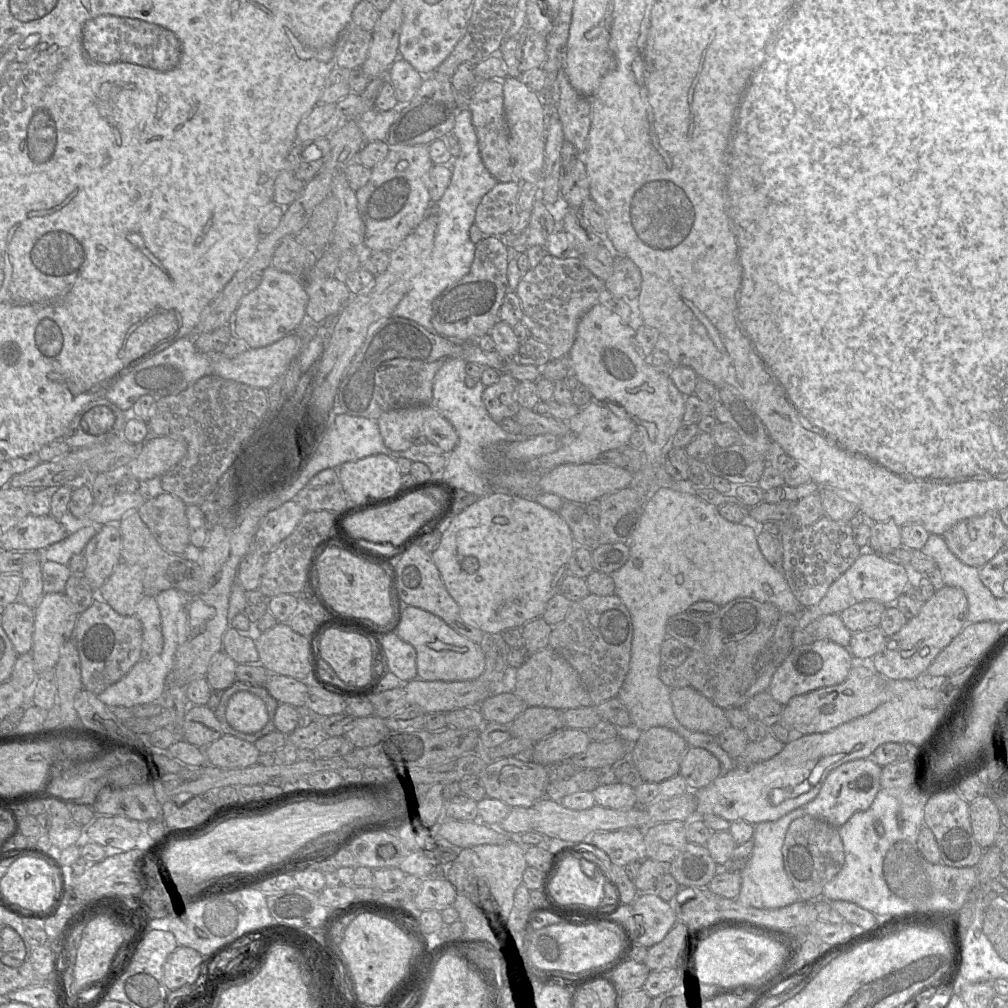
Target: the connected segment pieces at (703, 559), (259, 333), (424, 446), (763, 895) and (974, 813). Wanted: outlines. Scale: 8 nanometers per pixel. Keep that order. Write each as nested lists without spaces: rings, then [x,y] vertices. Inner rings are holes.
[[[660,487],[644,504],[627,542],[630,558],[620,569],[610,574],[615,583],[614,594],[629,610],[633,625],[629,668],[616,696],[629,713],[632,728],[639,732],[652,727],[666,727],[673,730],[684,738],[688,747],[704,748],[711,752],[720,762],[721,774],[735,767],[735,759],[720,747],[714,736],[689,730],[678,722],[670,698],[672,688],[665,685],[659,677],[662,664],[660,651],[667,637],[667,620],[675,614],[685,612],[697,601],[709,601],[721,607],[736,598],[750,597],[761,602],[772,603],[781,613],[796,614],[806,608],[792,593],[783,573],[783,563],[782,571],[779,571],[761,553],[757,543],[757,530],[752,522],[743,524],[726,520],[720,515],[717,506],[693,494]],[[635,559],[641,560],[639,568],[635,567]]]
[[[271,265],[263,271],[260,285],[242,297],[232,321],[234,335],[245,340],[249,348],[271,345],[294,333],[305,321],[308,299],[301,280]]]
[[[431,405],[389,410],[377,419],[377,423],[384,444],[393,451],[448,455],[458,443],[458,435],[452,424]]]
[[[800,807],[776,821],[755,825],[752,854],[740,872],[742,883],[737,899],[741,904],[759,909],[776,909],[800,901],[799,893],[784,868],[782,846],[790,824],[805,814],[805,808]]]
[[[983,795],[970,803],[970,821],[976,842],[987,849],[994,845],[997,835],[1002,831],[1000,812],[992,798]]]

